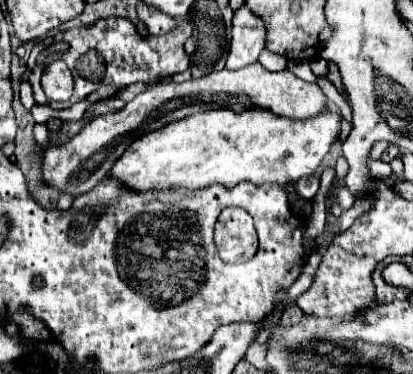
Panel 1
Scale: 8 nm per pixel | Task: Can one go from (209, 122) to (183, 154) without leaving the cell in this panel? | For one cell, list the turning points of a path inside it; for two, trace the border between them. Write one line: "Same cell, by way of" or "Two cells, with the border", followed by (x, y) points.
Same cell, by way of (205, 141)

